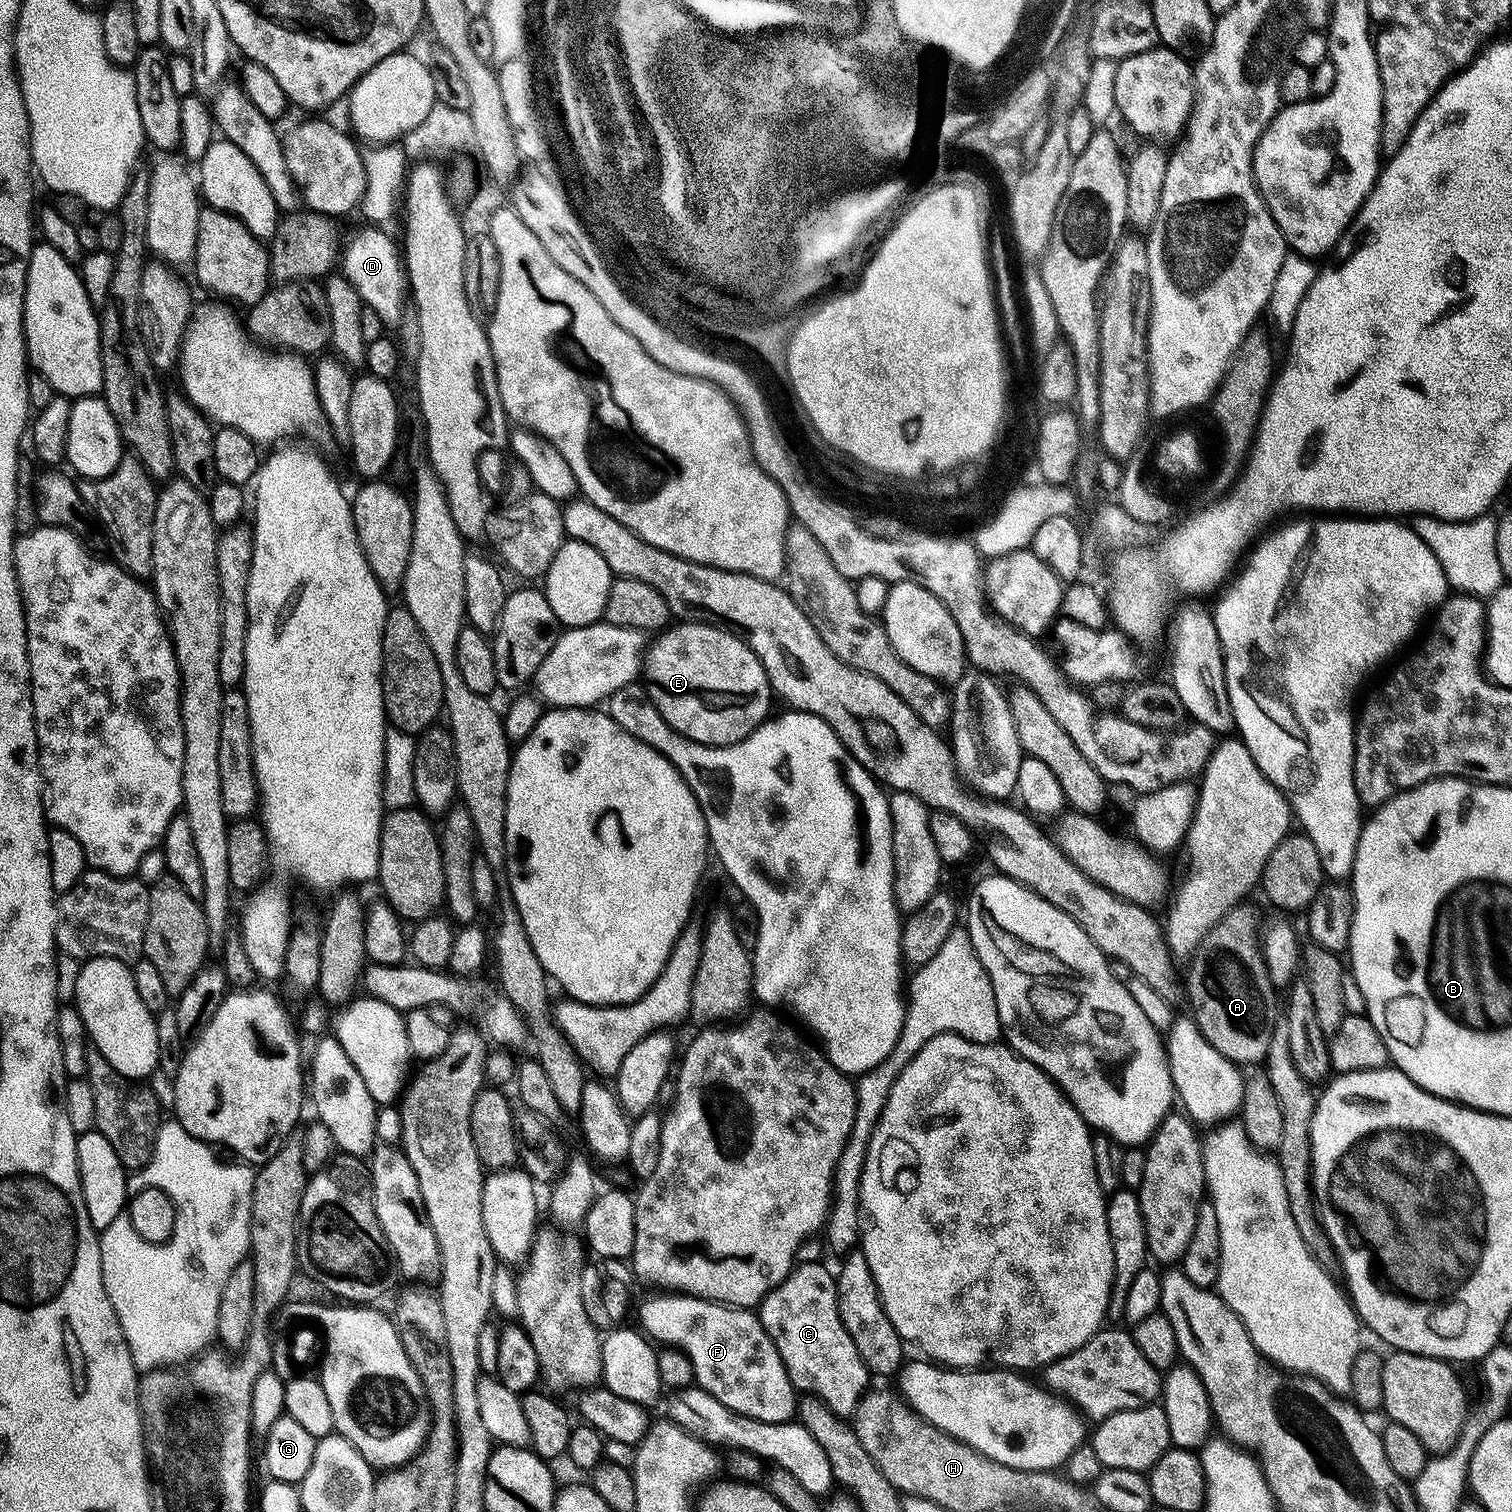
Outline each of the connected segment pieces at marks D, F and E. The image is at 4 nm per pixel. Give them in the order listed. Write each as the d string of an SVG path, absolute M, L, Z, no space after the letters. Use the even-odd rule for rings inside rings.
M364 226L354 231L345 241L340 254L341 273L357 290L363 305L375 310L385 327L392 328L404 314L408 302L407 269L399 245L378 226Z
M656 1294L660 1296L652 1296L649 1300L644 1300L640 1304L640 1324L639 1327L657 1345L667 1346L669 1349L679 1349L688 1356L693 1364L693 1374L695 1383L701 1388L705 1388L710 1394L714 1394L714 1398L718 1398L718 1402L722 1402L722 1406L726 1406L730 1410L734 1410L738 1414L746 1414L746 1418L758 1418L758 1422L774 1422L786 1423L791 1421L798 1412L798 1393L792 1386L792 1379L786 1374L786 1366L784 1359L778 1354L778 1350L774 1346L774 1342L770 1338L770 1334L766 1334L766 1330L762 1326L759 1315L755 1311L747 1308L733 1308L726 1304L720 1304L716 1300L704 1300L700 1296L686 1296L683 1294Z
M676 622L653 640L642 661L646 695L679 736L721 748L742 742L769 719L774 693L768 675L752 647L737 633L718 624Z

